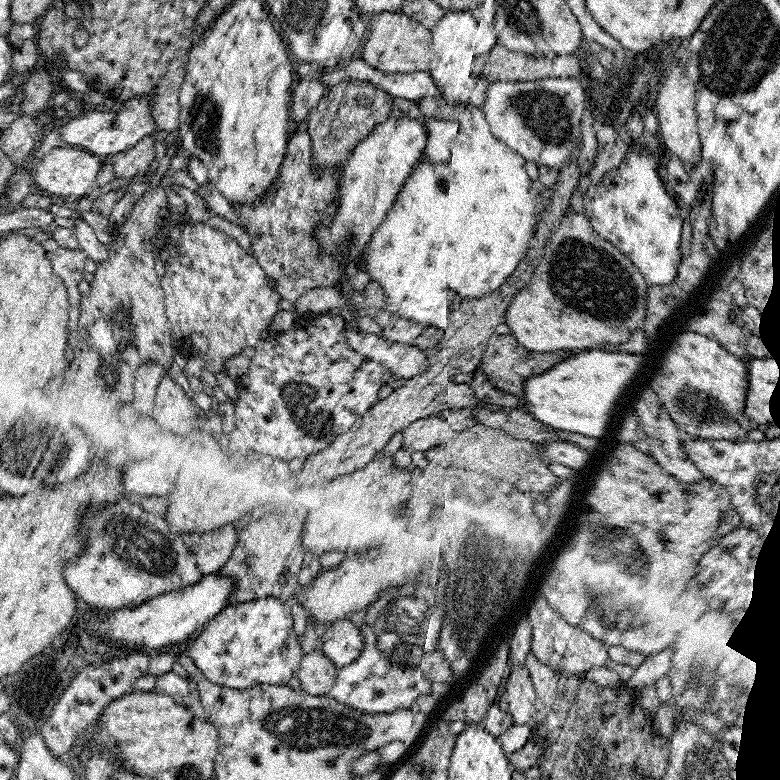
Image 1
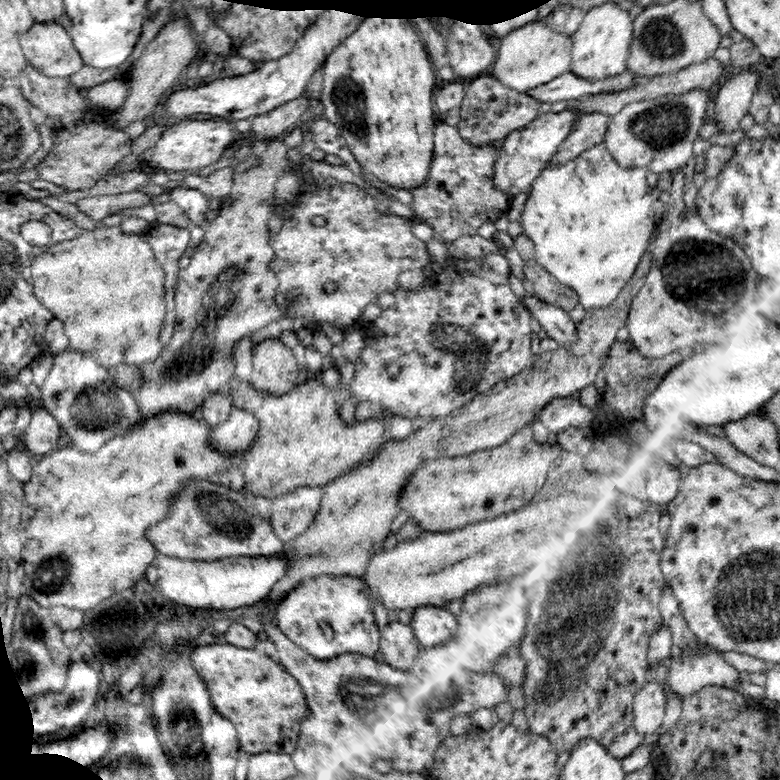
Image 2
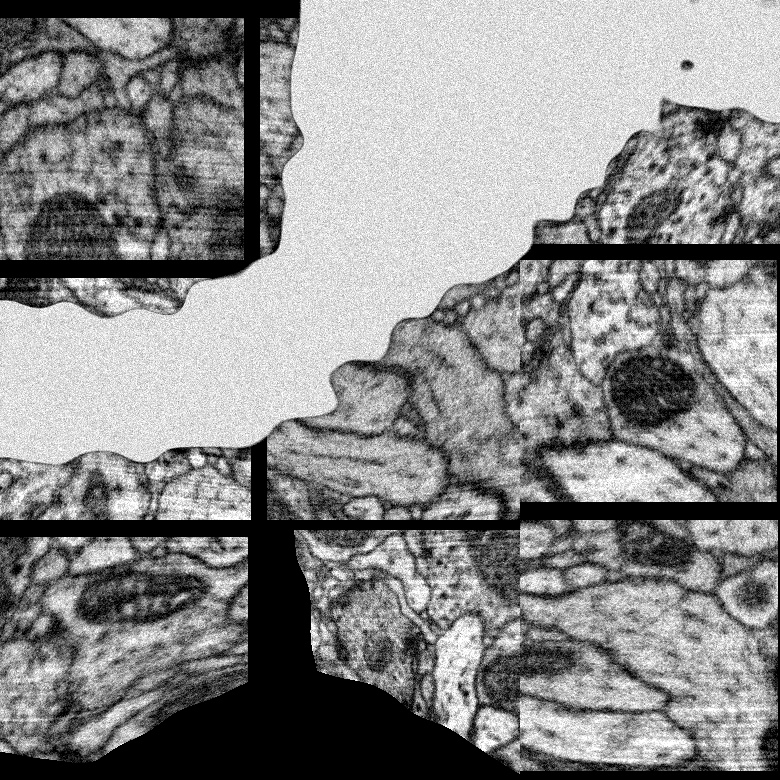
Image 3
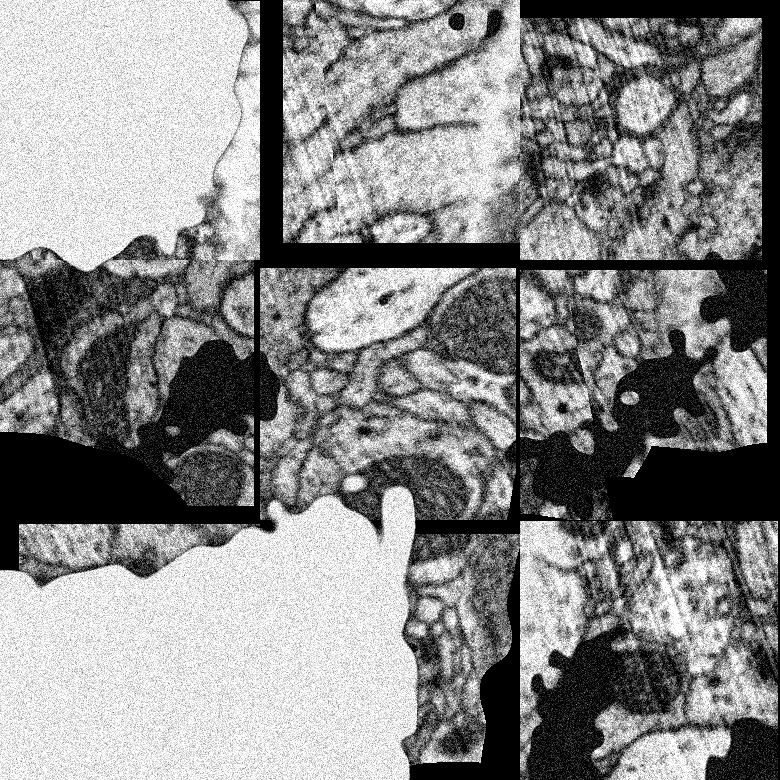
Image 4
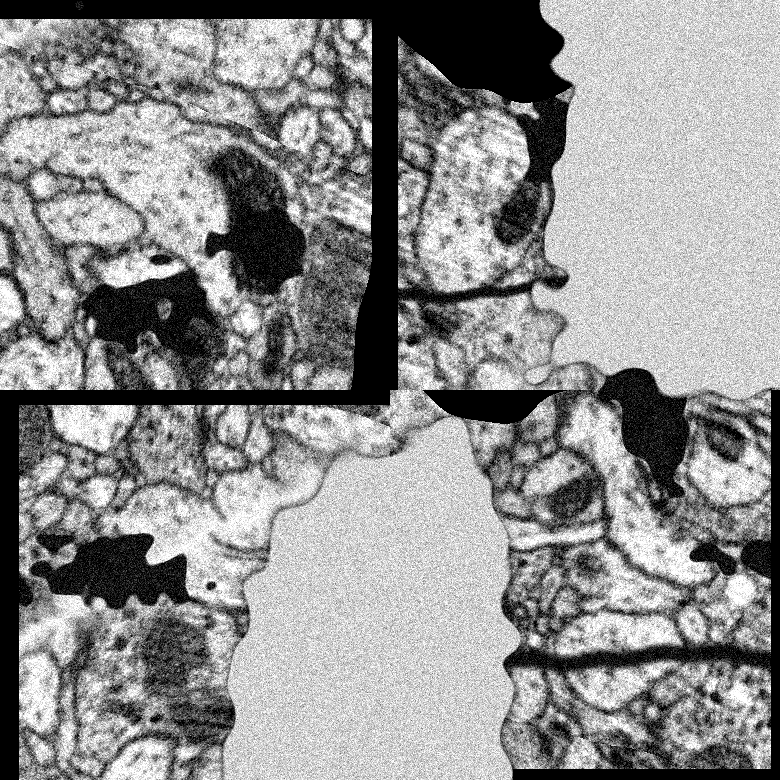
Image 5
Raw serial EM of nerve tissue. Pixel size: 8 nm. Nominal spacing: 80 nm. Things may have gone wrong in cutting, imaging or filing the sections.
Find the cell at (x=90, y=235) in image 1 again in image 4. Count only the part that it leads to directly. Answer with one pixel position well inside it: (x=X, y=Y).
(x=627, y=153)

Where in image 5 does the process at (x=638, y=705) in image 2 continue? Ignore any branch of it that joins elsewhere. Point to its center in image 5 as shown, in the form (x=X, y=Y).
(x=29, y=691)

